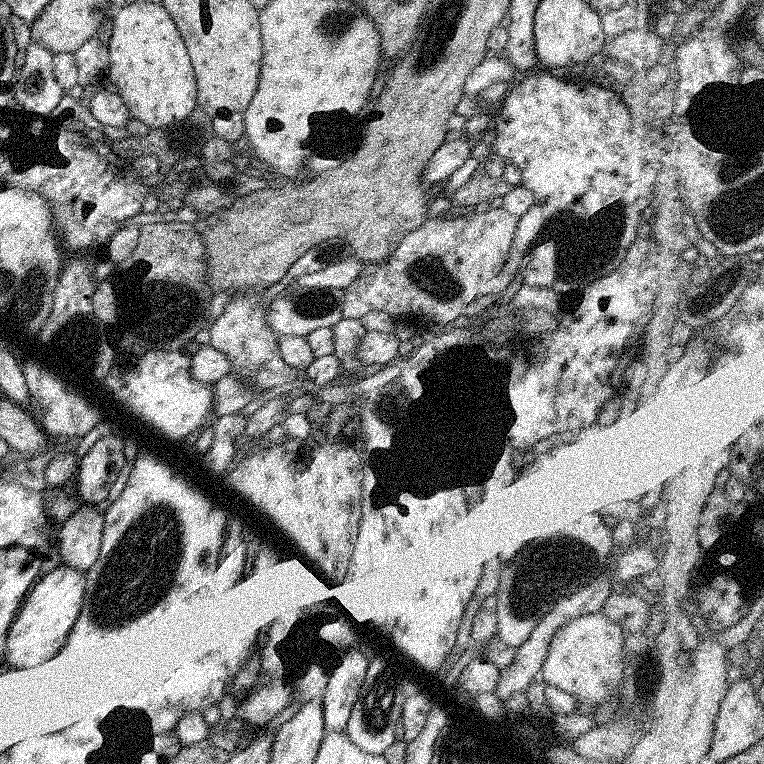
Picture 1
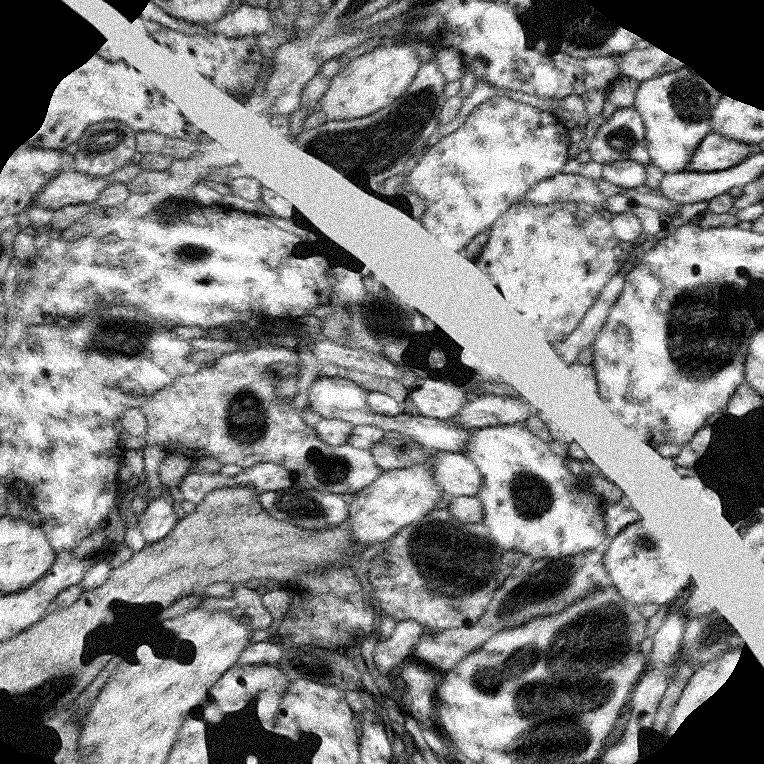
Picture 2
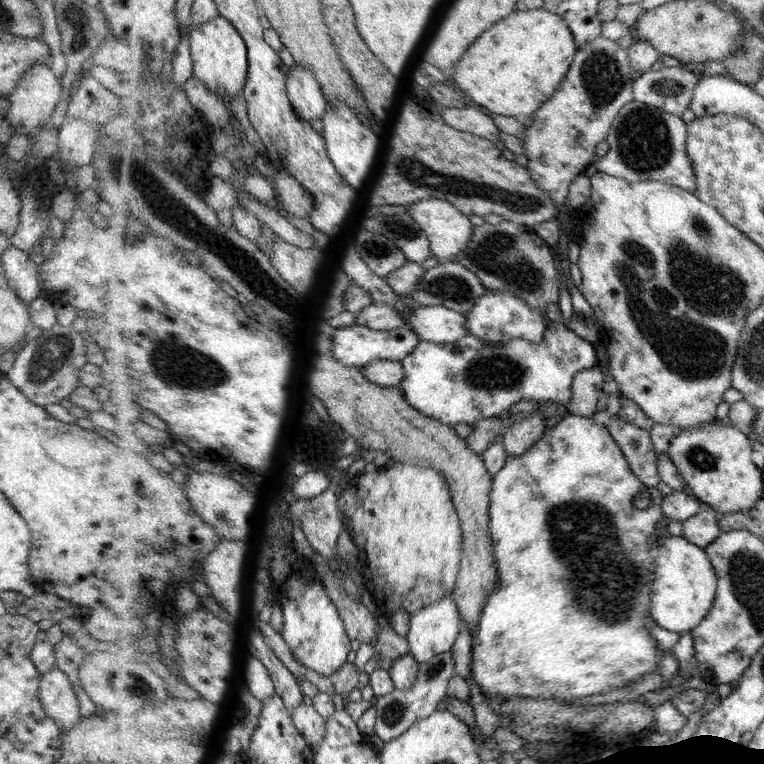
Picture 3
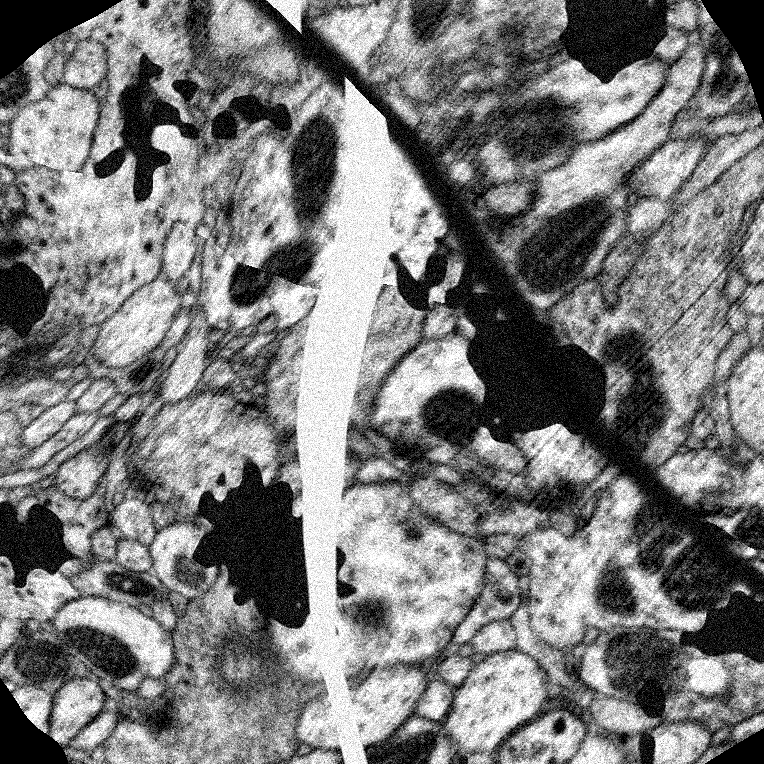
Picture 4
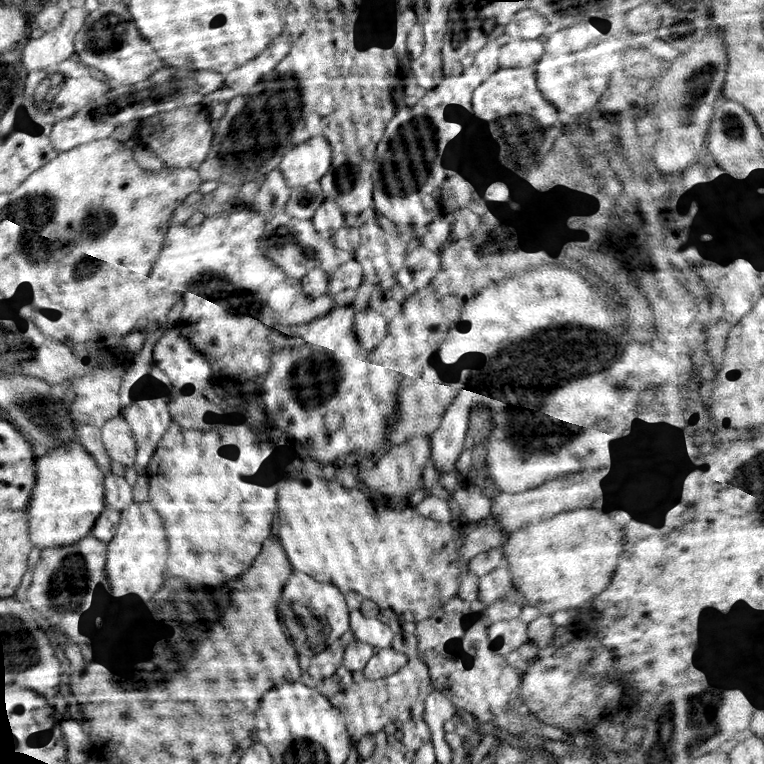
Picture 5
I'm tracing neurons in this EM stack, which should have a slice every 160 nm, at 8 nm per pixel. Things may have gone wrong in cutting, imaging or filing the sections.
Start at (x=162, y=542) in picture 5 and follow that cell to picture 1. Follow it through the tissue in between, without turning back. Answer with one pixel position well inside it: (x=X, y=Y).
(x=38, y=632)

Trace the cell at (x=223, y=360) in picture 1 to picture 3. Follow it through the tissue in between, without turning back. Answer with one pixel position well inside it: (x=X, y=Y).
(x=437, y=324)

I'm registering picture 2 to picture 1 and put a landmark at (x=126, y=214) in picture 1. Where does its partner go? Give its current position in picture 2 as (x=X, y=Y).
(x=415, y=653)

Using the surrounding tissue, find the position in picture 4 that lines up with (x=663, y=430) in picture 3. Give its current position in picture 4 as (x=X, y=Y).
(x=519, y=621)

